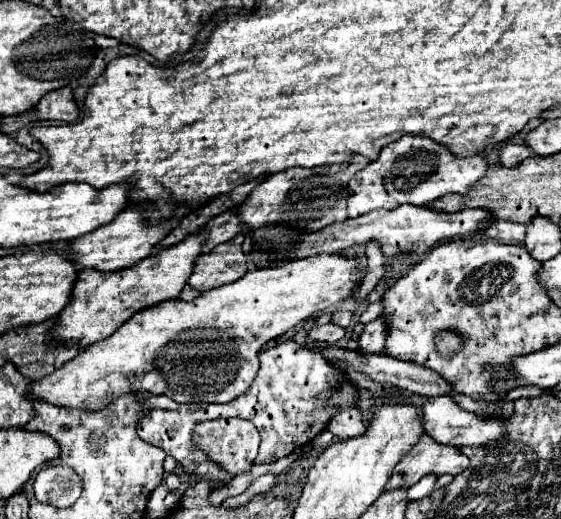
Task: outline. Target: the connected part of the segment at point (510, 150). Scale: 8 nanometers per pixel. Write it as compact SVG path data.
M505 143L505 147L499 153L499 165L501 167L519 167L529 155L533 155L533 151L529 151L523 143Z

